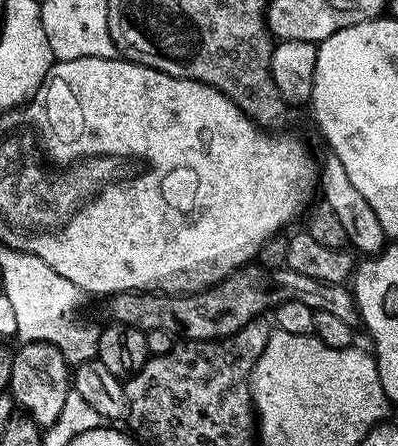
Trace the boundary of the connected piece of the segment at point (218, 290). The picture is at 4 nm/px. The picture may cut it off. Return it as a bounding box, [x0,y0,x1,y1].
[199,263,360,341]

